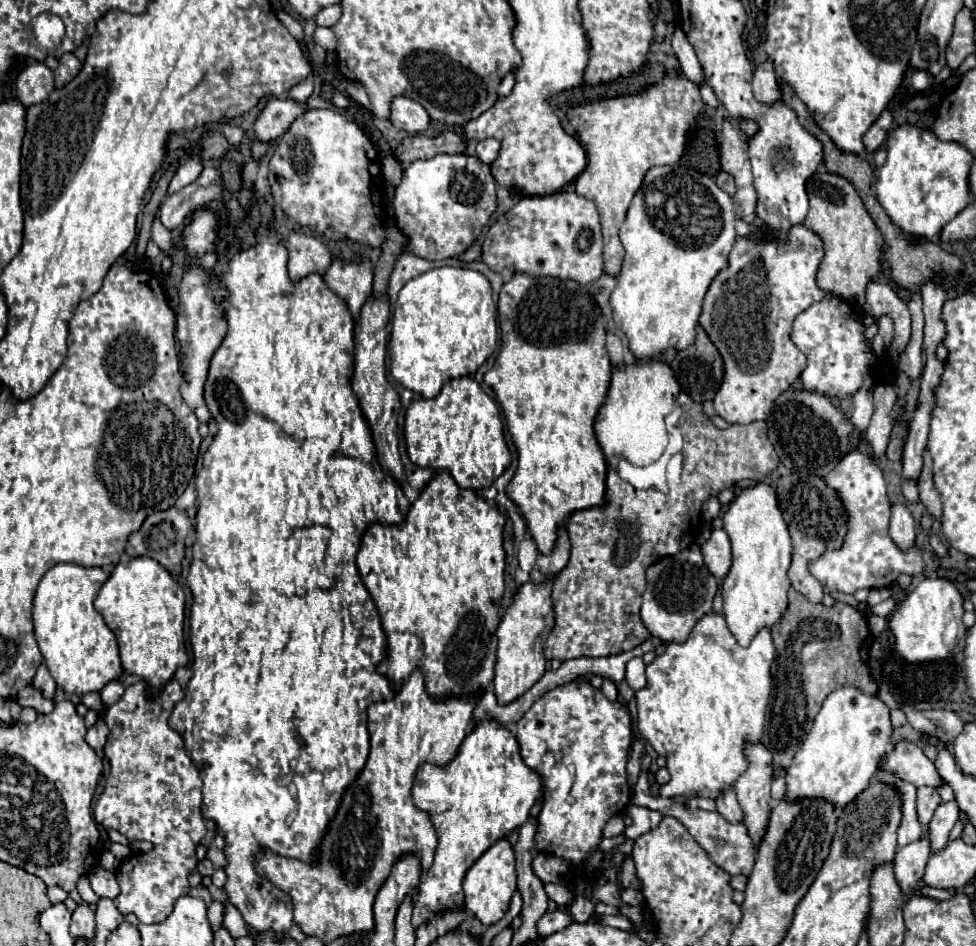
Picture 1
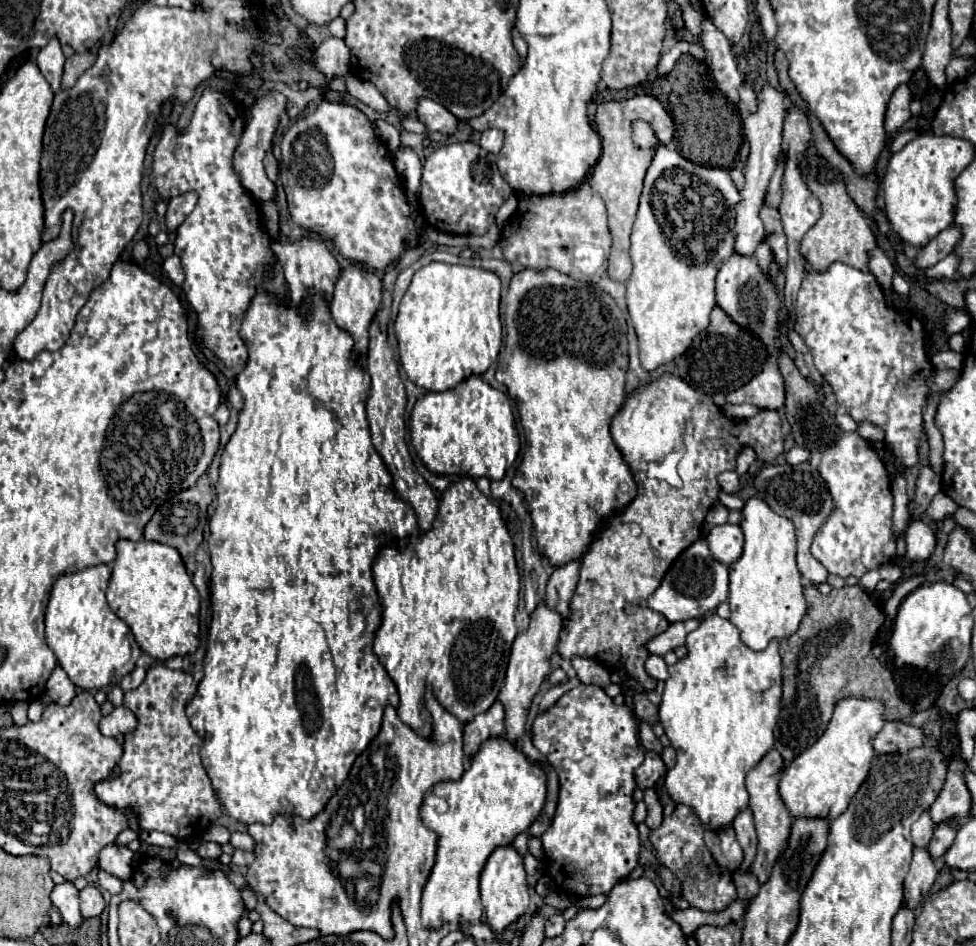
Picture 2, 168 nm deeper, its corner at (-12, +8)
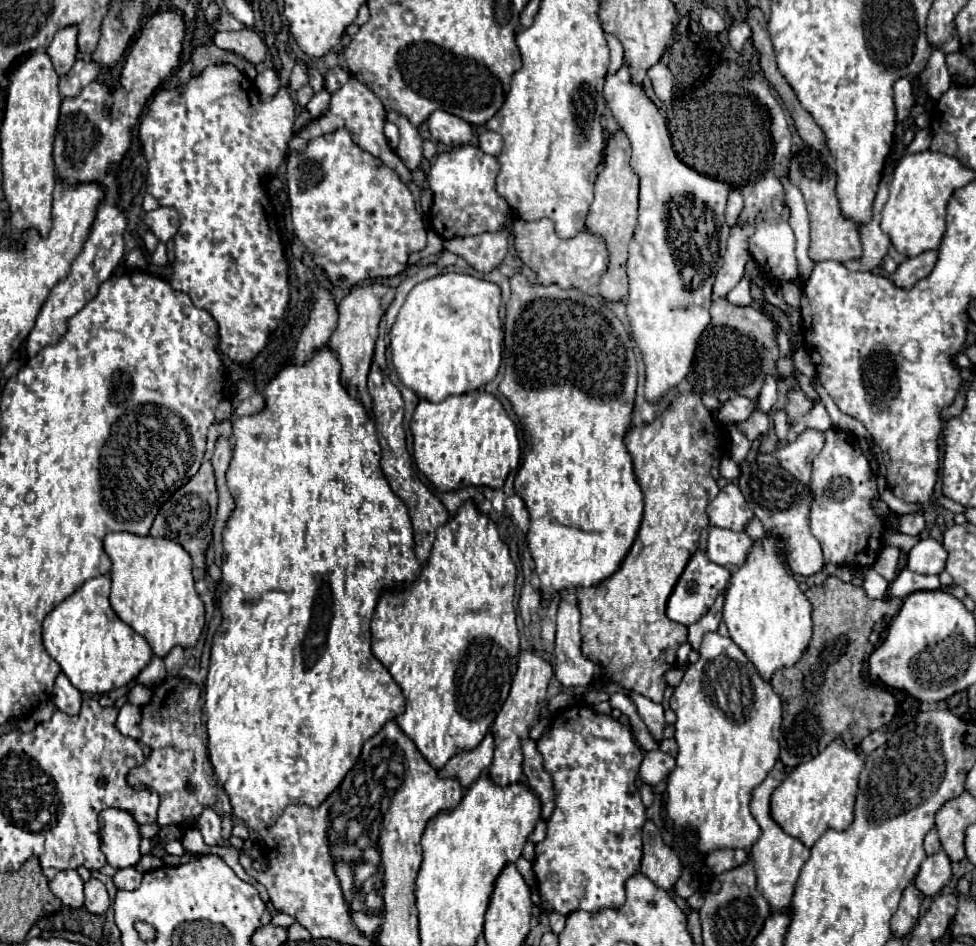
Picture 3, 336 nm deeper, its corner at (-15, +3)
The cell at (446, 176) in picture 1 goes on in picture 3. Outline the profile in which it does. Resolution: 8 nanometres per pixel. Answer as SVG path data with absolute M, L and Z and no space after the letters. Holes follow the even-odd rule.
M465 144L439 154L429 168L429 190L433 192L431 224L435 232L445 238L497 232L505 222L505 212L509 210L507 200L503 200L495 190L497 174L497 158L485 154L477 146Z

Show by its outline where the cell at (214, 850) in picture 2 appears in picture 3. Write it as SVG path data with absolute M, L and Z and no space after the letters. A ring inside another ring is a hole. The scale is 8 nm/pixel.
M205 808L199 816L197 830L201 832L207 846L219 846L221 844L221 818L215 814L213 808Z

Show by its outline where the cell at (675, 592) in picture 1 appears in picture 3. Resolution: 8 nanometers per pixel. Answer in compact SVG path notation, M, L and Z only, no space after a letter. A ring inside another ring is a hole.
M697 550L693 554L693 558L689 560L689 564L685 566L681 578L677 580L673 592L667 600L667 616L685 626L697 622L711 608L711 604L715 602L719 592L723 592L727 588L729 578L731 578L731 572L727 568L711 562L703 550Z

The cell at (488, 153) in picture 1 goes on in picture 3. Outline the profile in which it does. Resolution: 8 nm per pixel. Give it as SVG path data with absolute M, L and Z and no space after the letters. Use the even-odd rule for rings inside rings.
M483 132L479 136L479 148L491 156L497 156L503 148L503 138L497 132Z

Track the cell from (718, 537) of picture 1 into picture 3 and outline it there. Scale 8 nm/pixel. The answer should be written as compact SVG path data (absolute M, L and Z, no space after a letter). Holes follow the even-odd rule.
M709 528L709 540L707 540L707 556L711 562L719 566L731 566L739 568L747 552L751 550L753 540L745 532L731 532L725 528Z

